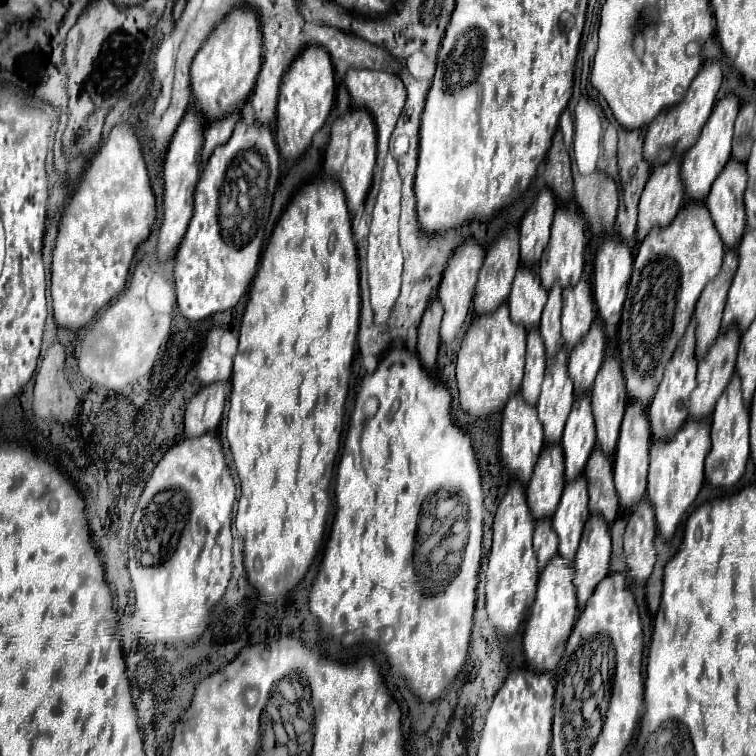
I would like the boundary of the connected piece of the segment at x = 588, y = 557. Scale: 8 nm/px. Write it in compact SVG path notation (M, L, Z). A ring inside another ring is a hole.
M593 514L583 530L583 542L579 544L579 554L575 556L575 588L579 610L585 608L589 596L595 592L595 586L609 574L611 560L611 536L609 528Z

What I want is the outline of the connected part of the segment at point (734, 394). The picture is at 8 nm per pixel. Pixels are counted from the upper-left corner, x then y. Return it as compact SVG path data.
M735 374L719 398L715 406L715 414L711 418L711 450L707 454L707 480L711 486L733 486L739 482L739 478L745 472L749 460L749 412L743 404L741 396L741 382Z

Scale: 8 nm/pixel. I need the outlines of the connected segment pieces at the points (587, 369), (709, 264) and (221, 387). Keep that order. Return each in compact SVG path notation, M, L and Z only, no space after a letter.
M599 320L593 322L589 334L571 350L569 356L569 376L575 384L575 394L589 392L595 384L595 376L605 358L605 332Z
M689 202L679 210L675 222L663 230L651 230L651 234L641 242L635 264L633 264L633 276L629 282L627 302L623 308L623 322L619 326L619 358L621 368L627 384L627 394L631 400L639 402L643 408L647 408L657 392L657 386L663 378L663 370L673 358L675 346L683 338L687 324L693 316L695 304L707 282L711 282L723 266L723 254L725 246L711 222L707 206L695 206L695 202Z
M215 382L215 386L201 388L187 404L185 410L185 436L195 438L205 432L215 432L229 394L229 384Z

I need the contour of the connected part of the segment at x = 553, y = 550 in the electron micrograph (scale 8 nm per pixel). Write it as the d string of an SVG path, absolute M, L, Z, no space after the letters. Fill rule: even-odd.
M537 522L535 536L533 536L533 548L539 562L539 568L543 570L547 562L557 554L557 534L551 528L551 522Z

